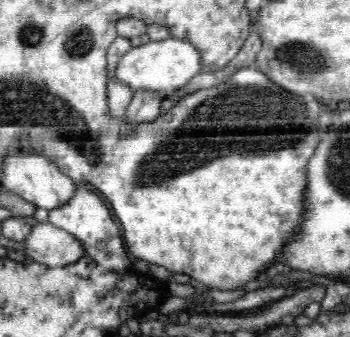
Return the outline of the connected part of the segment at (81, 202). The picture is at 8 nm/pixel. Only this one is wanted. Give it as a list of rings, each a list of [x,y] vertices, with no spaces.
[[[81,185],[76,188],[76,196],[69,203],[49,210],[48,220],[58,228],[65,230],[77,238],[84,247],[85,254],[96,263],[104,265],[109,269],[124,271],[132,264],[130,254],[125,247],[120,224],[116,222],[117,218],[112,216],[112,210],[104,200],[97,196],[92,190],[87,190]]]

